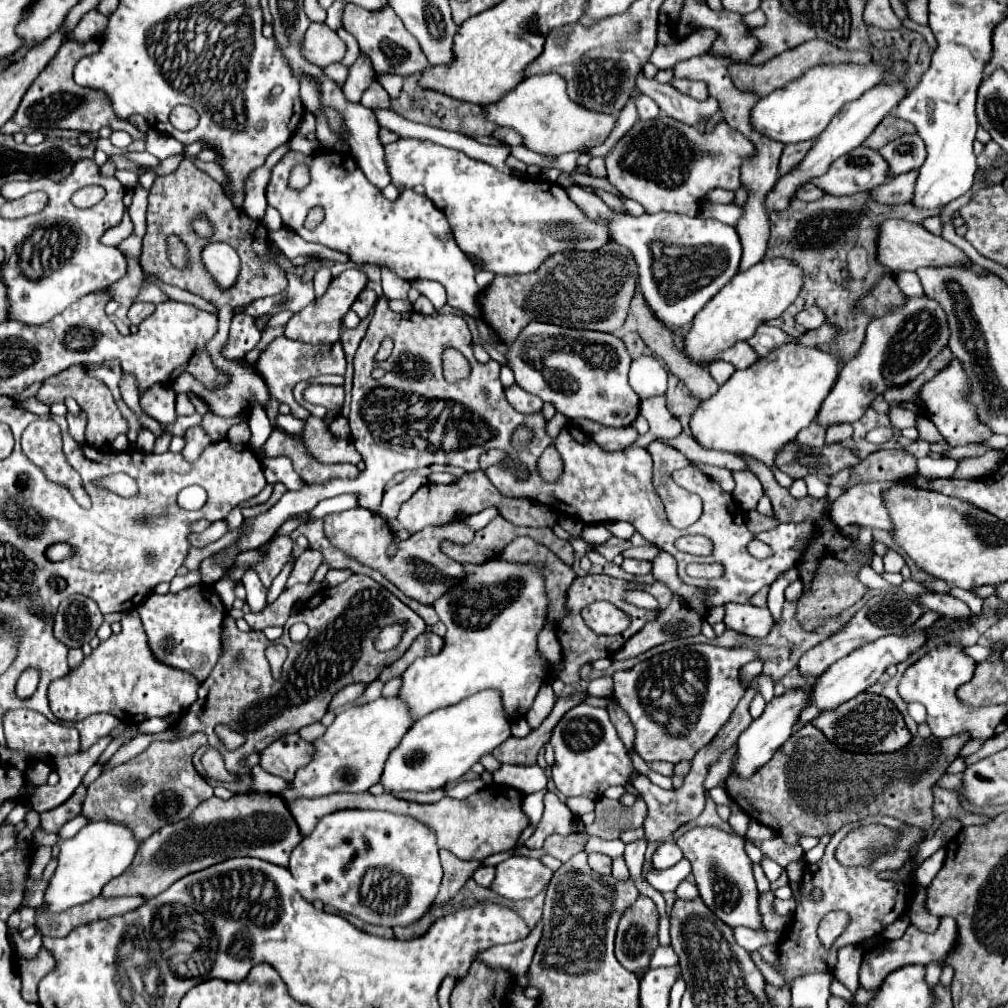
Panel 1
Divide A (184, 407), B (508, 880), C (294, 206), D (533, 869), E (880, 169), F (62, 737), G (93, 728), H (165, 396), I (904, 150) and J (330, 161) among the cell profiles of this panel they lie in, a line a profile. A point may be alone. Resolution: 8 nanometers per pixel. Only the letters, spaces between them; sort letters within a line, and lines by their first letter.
A
B D
C J
E
F
G
H
I

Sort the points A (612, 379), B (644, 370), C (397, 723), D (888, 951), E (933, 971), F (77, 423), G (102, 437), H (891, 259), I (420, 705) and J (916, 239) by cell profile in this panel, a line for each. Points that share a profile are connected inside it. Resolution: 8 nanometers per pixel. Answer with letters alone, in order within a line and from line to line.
A
B
C
D
E
F
G
H J
I

